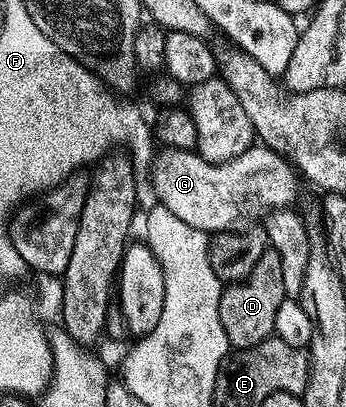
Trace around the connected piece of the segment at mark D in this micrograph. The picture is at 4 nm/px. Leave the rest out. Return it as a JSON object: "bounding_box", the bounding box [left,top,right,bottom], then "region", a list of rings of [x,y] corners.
{"bounding_box":[219,247,288,349],"region":[[[268,247],[267,251],[257,258],[257,266],[249,270],[243,280],[228,283],[221,294],[219,313],[221,326],[225,326],[227,343],[232,349],[252,348],[265,342],[274,333],[277,322],[277,309],[283,300],[288,299],[281,275],[281,254]]]}

